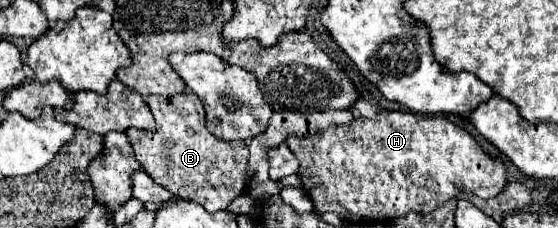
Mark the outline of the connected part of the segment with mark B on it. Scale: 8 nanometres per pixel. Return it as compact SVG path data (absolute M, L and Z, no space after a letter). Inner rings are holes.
M192 92L172 98L150 96L146 102L156 118L156 130L146 132L130 128L126 134L134 146L138 162L142 162L154 182L166 186L178 198L202 204L208 212L224 210L234 198L244 194L250 156L248 144L244 140L230 142L216 138L206 128L206 112L198 96Z

